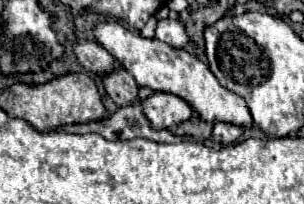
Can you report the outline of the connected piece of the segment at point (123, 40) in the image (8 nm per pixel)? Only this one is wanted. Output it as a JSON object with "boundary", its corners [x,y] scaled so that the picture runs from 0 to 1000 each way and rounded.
{"boundary":[[[388,108],[316,118],[303,137],[303,176],[408,324],[414,353],[441,373],[454,422],[480,422],[513,451],[559,451],[605,480],[658,559],[658,578],[684,598],[776,598],[783,618],[816,618],[829,598],[803,480],[737,431],[691,353],[691,333],[638,265],[566,235],[513,186],[474,186],[454,157],[434,157]]]}

